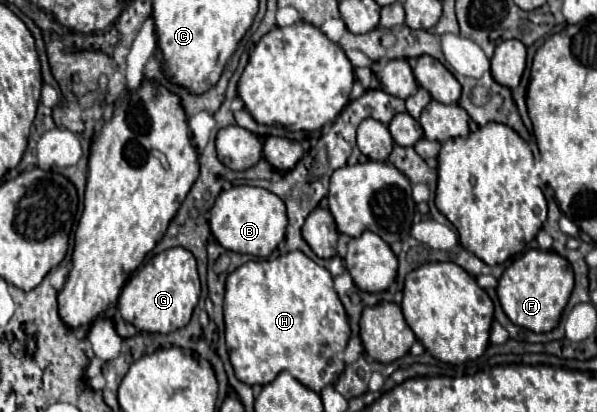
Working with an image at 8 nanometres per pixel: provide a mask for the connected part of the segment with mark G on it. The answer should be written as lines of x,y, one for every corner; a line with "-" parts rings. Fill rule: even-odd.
177,246
157,254
151,262
147,262
139,272
129,278
119,296
119,312
137,330
169,334
187,326
199,302
199,296
201,284
197,276
197,262
189,250

